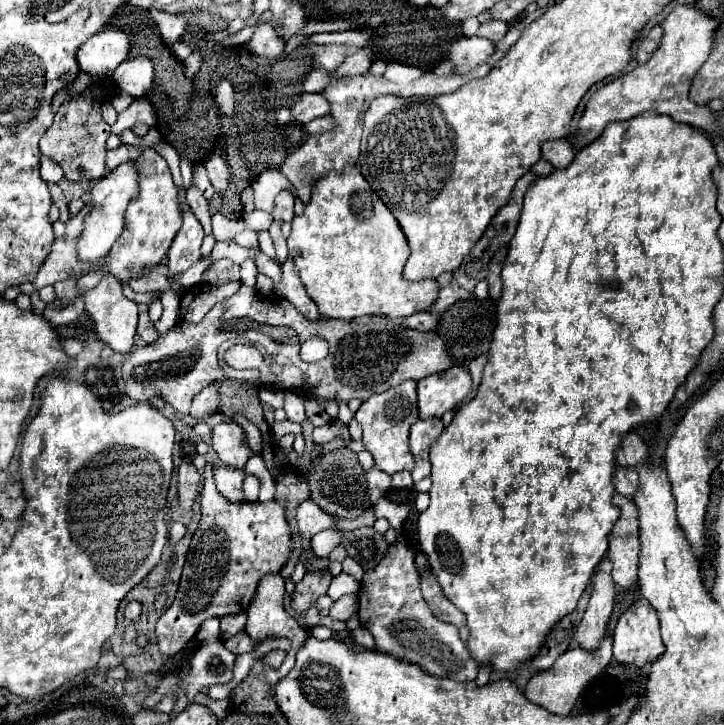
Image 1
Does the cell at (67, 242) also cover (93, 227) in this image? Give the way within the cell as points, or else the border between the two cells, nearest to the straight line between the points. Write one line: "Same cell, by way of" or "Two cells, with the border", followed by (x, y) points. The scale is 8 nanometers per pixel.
Two cells, with the border (84, 267), (81, 265), (80, 261), (77, 261), (76, 242), (77, 239), (80, 237), (81, 231), (83, 230), (83, 219), (85, 216), (86, 208)

